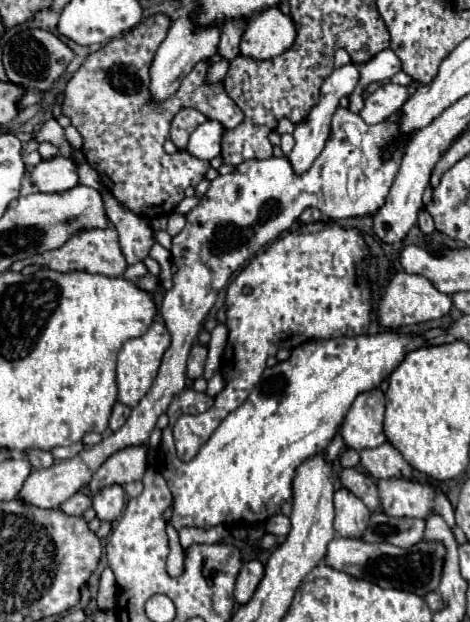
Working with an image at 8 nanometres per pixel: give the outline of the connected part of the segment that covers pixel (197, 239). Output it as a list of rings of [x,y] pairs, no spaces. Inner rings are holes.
[[[338,107],[332,119],[330,139],[304,175],[296,175],[286,157],[270,157],[244,161],[236,165],[232,173],[210,181],[206,195],[186,215],[186,227],[172,239],[170,253],[178,269],[172,279],[174,285],[170,291],[166,291],[160,305],[160,315],[172,337],[172,343],[162,357],[162,365],[152,389],[132,409],[120,431],[108,435],[98,445],[80,451],[72,459],[54,463],[50,469],[34,469],[18,493],[24,503],[40,509],[56,509],[78,489],[86,487],[92,473],[112,453],[148,443],[148,437],[156,427],[156,419],[168,411],[174,395],[186,387],[186,359],[208,311],[218,297],[218,291],[228,285],[232,273],[238,271],[252,255],[274,241],[280,233],[290,229],[304,209],[316,207],[330,219],[350,219],[374,215],[376,209],[384,205],[408,141],[402,137],[398,127],[400,115],[402,111],[398,109],[390,115],[388,121],[366,125],[358,115]],[[394,143],[398,143],[398,147],[394,147],[390,157],[384,159],[382,149]]]

